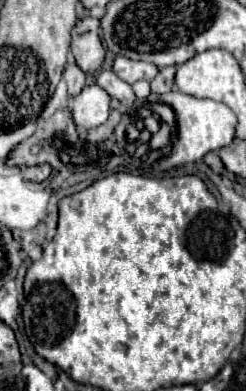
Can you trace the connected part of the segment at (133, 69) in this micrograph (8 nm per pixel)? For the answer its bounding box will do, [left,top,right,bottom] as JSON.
[112,56,158,84]

